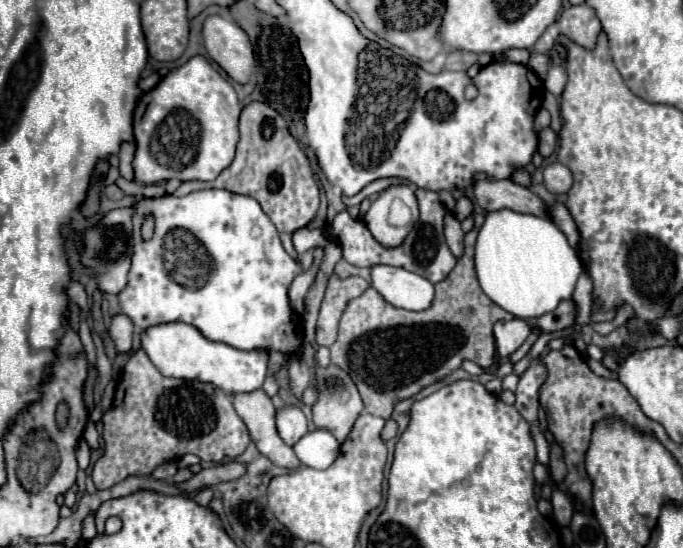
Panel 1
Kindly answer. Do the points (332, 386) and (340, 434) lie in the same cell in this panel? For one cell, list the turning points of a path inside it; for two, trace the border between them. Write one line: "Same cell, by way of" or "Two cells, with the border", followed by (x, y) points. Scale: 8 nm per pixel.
Same cell, by way of (338, 410)

